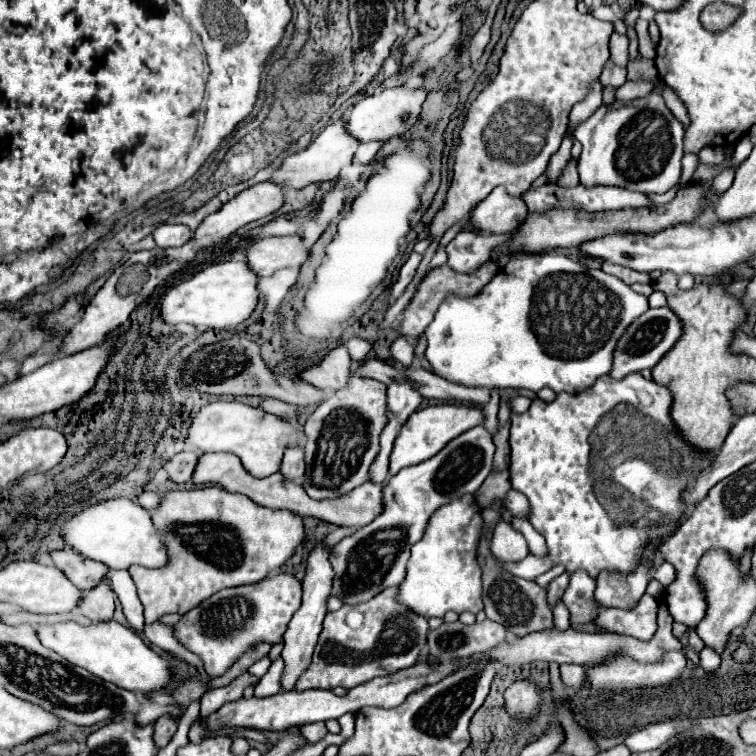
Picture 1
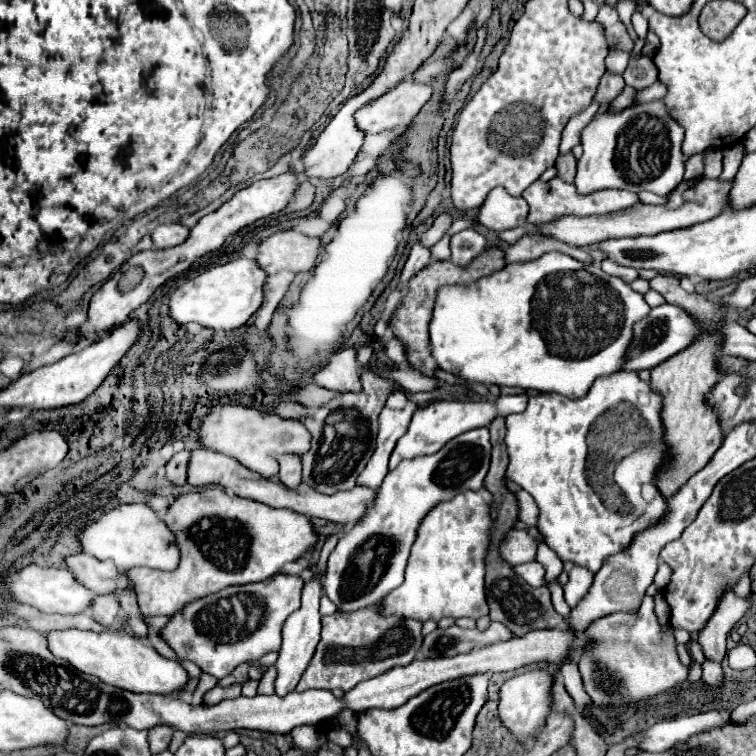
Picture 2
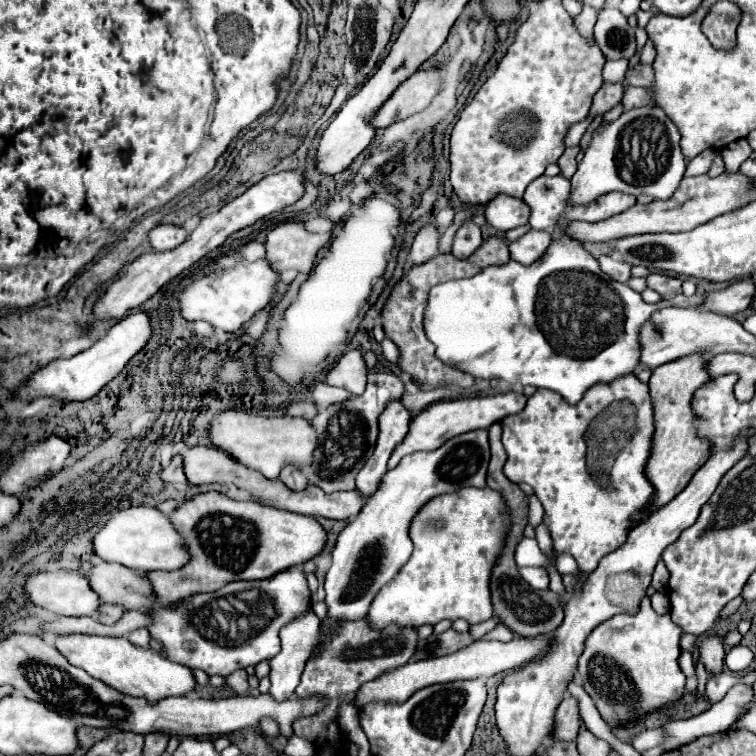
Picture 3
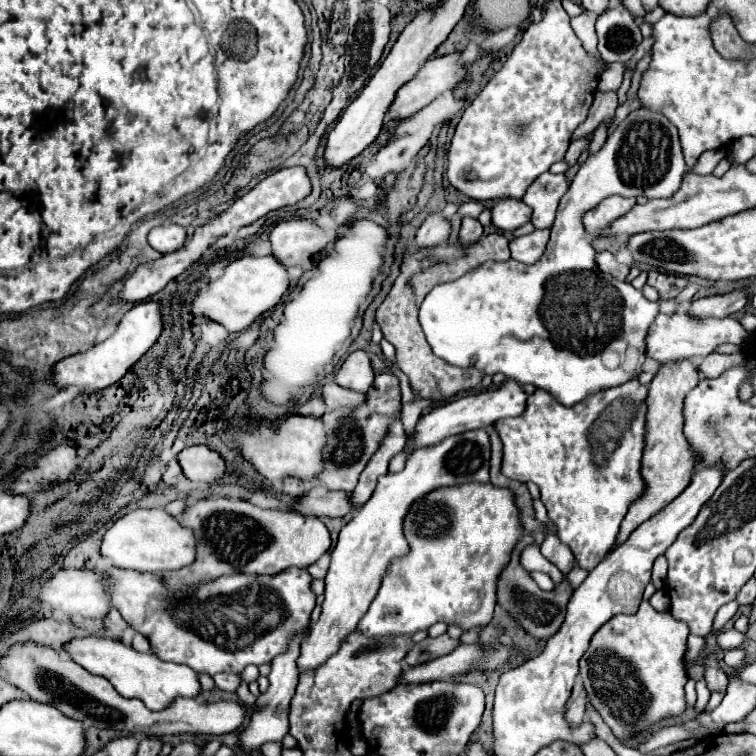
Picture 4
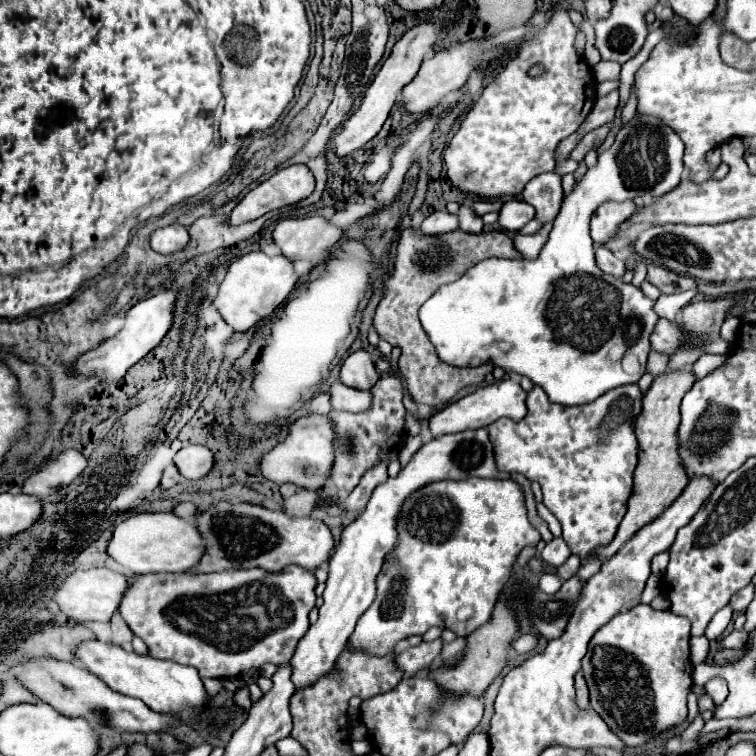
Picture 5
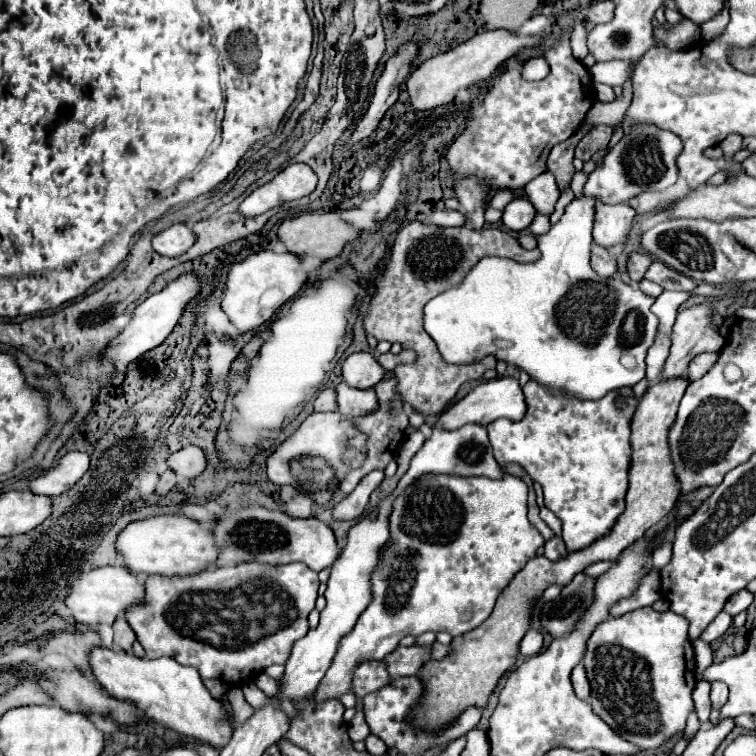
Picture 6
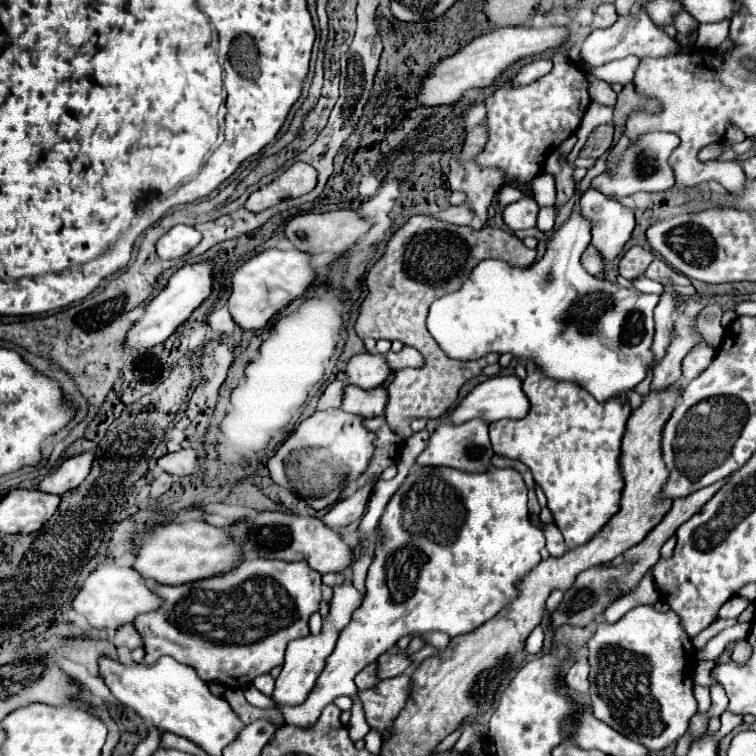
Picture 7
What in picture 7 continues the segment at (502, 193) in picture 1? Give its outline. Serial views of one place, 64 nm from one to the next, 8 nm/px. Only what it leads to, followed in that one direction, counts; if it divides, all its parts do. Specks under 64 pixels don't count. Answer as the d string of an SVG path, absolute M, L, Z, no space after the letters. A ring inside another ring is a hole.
M524 198L514 204L508 204L502 212L504 224L510 230L522 230L522 228L534 228L536 226L536 216L538 216L540 206L536 204L534 198Z

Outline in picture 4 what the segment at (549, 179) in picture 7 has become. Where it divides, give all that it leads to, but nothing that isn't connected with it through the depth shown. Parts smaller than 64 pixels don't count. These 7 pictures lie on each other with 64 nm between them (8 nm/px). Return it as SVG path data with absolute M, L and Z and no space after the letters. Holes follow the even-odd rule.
M550 174L538 176L534 184L528 186L528 192L524 194L524 202L534 210L532 224L536 228L550 228L554 222L554 214L558 208L558 202L562 194L566 192L568 182L564 174Z

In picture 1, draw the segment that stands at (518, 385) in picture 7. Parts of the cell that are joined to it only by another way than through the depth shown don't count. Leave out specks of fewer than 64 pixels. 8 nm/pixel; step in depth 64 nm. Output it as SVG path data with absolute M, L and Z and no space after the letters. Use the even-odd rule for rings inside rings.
M516 395L514 398L510 398L510 410L512 412L516 412L516 414L522 414L522 412L526 412L528 410L528 406L530 406L530 398L526 398L526 396ZM441 402L436 406L426 406L422 410L416 410L408 422L404 424L404 430L400 430L396 442L394 442L394 450L390 454L390 476L396 474L400 468L404 466L412 466L412 464L420 464L428 458L432 458L434 454L438 454L452 438L460 436L462 432L478 426L484 422L484 414L482 408L465 403L449 403Z

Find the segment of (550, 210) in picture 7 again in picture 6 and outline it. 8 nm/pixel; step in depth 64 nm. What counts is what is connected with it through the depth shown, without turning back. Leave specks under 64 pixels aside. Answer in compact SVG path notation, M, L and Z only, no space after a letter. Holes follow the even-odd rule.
M536 214L532 224L528 227L534 235L545 234L550 230L550 228L550 217L542 214Z

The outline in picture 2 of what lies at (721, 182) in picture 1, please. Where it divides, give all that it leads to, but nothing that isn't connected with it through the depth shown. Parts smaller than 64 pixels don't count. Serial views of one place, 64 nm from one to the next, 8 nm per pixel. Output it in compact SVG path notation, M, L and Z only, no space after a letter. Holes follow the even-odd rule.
M738 142L738 144L730 146L730 148L724 148L724 170L720 174L720 180L730 180L730 178L736 176L744 154L746 154L746 150L744 150L742 142Z

